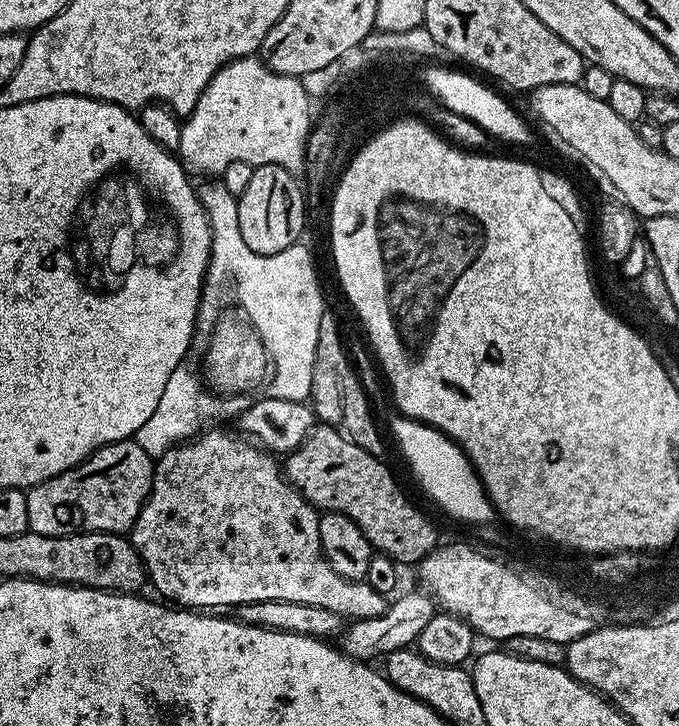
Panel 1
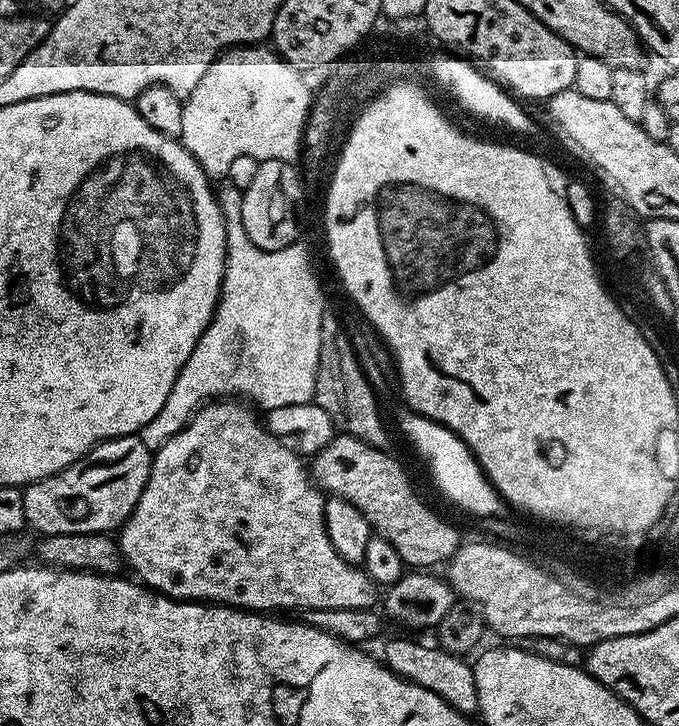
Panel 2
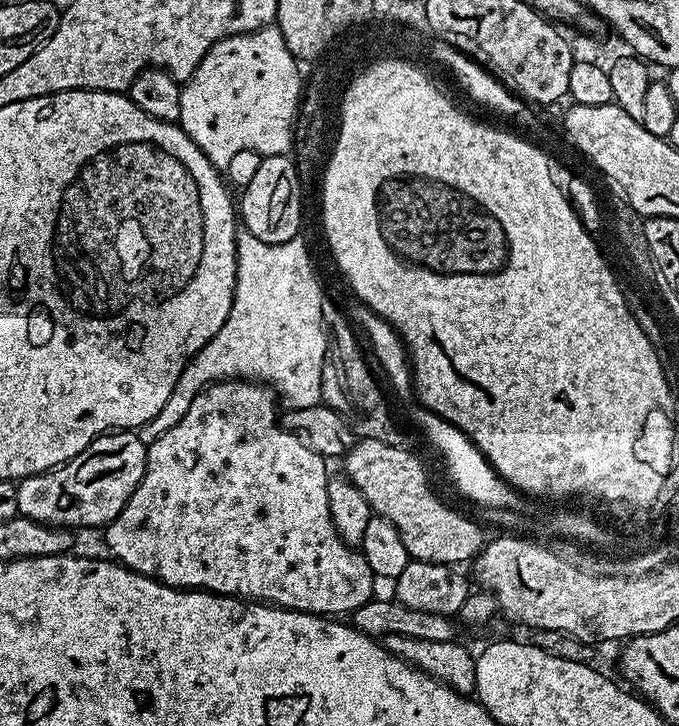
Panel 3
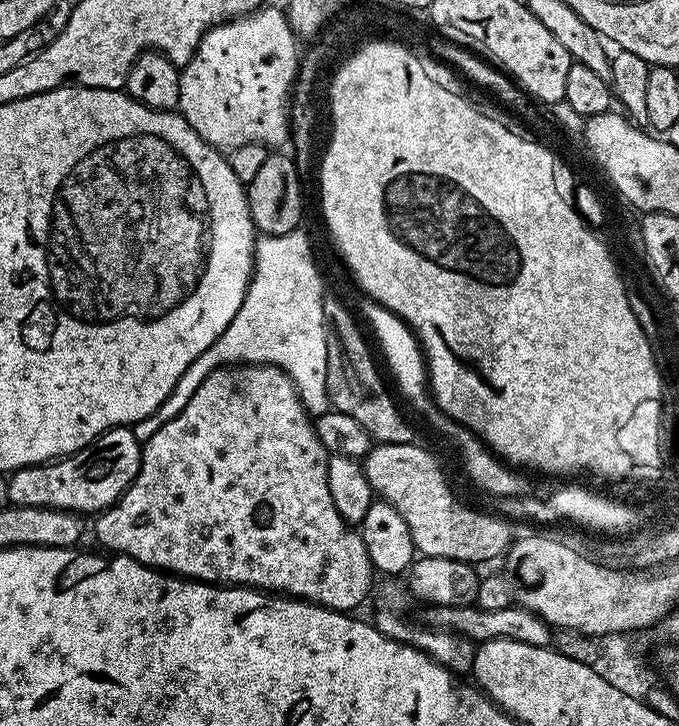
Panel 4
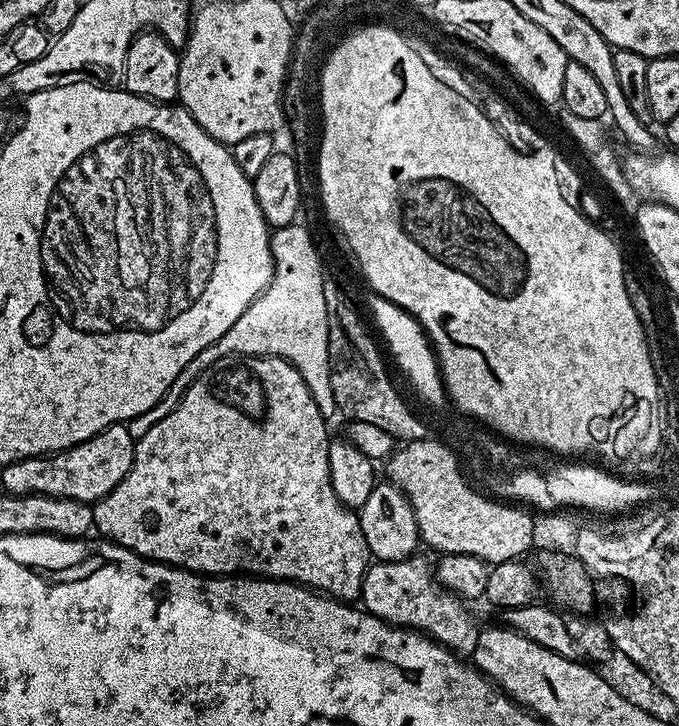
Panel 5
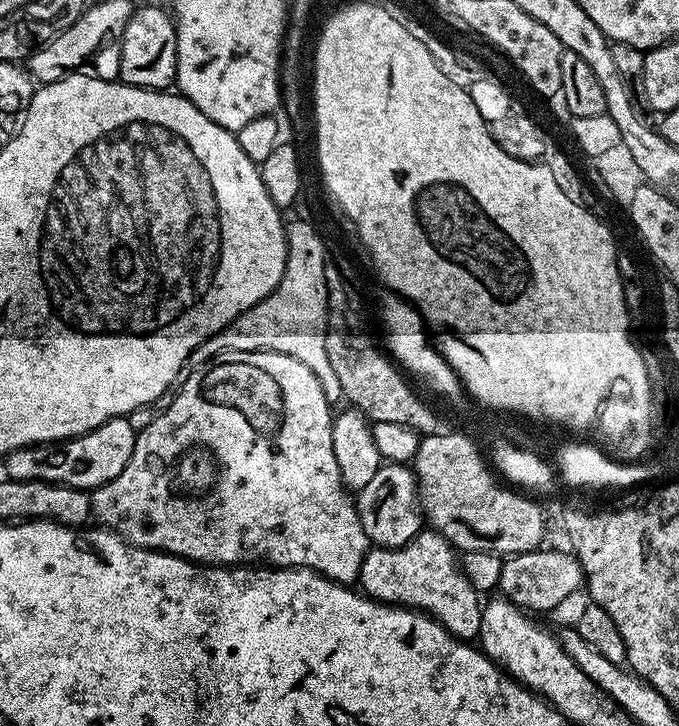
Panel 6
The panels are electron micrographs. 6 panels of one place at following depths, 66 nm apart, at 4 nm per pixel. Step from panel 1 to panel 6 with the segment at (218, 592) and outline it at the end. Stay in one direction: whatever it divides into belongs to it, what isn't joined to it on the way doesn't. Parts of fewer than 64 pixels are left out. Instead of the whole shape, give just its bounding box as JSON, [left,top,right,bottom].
[91,352,370,585]

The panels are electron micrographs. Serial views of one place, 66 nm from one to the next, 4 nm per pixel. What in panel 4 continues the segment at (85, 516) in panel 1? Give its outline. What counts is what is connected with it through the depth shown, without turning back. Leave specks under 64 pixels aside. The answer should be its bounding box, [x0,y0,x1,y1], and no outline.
[7,426,141,514]

